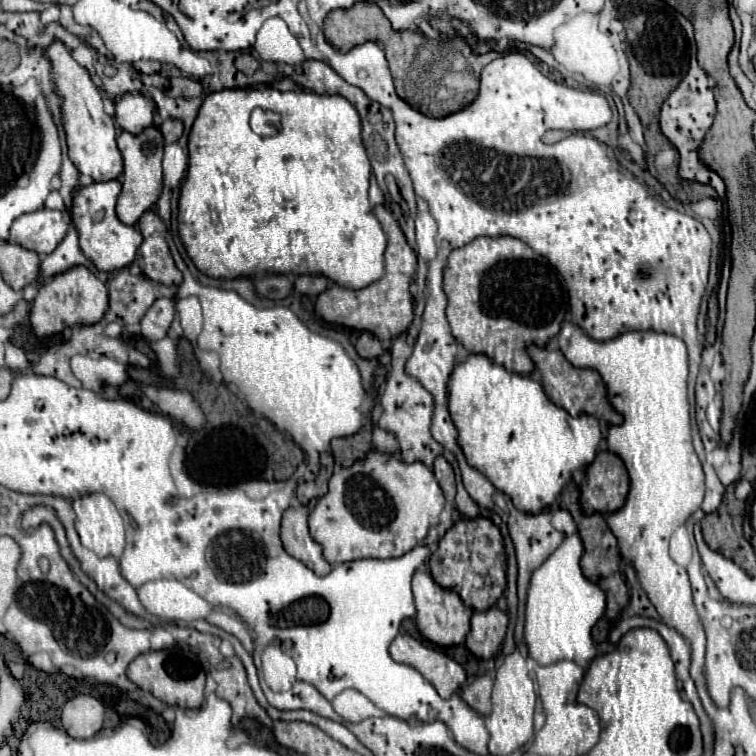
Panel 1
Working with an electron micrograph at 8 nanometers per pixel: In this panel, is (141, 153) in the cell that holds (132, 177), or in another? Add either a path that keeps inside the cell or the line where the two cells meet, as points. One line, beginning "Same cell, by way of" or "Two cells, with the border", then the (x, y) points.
Same cell, by way of (135, 164)

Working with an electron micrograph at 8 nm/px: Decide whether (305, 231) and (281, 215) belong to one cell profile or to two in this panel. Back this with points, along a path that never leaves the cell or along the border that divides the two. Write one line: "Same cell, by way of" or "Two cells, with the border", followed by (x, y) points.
Same cell, by way of (302, 226)

